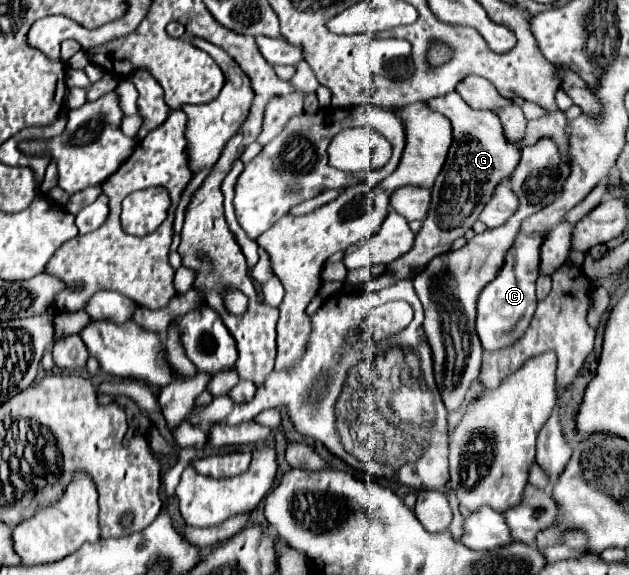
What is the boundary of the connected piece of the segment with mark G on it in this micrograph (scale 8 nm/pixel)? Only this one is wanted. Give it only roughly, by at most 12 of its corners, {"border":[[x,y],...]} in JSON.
{"border":[[458,92],[426,100],[454,142],[414,248],[386,266],[412,278],[472,228],[520,160],[500,118]]}

